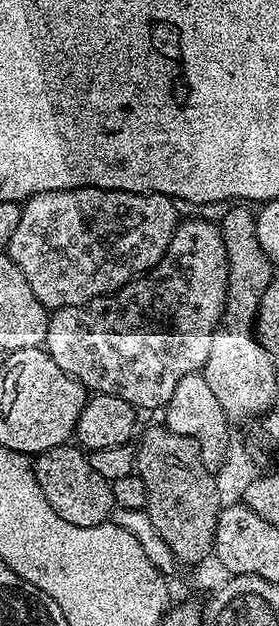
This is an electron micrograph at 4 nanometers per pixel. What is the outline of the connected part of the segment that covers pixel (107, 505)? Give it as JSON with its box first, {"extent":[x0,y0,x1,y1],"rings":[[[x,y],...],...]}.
{"extent":[33,445,116,528],"rings":[[[78,445],[49,448],[34,455],[33,465],[37,484],[41,492],[45,492],[49,508],[53,508],[61,520],[69,520],[69,524],[77,524],[81,528],[93,528],[110,519],[112,510],[116,509],[111,483],[94,470],[90,457]]]}

